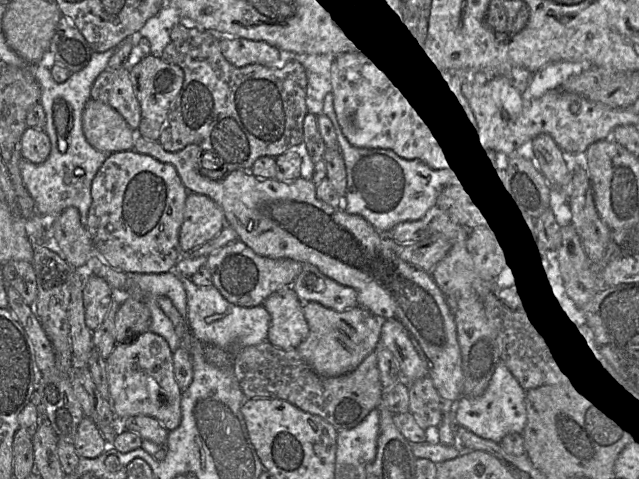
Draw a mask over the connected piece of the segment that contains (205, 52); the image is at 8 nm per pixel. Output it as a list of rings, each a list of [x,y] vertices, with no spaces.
[[[181,24],[171,30],[169,43],[161,58],[183,70],[184,82],[158,142],[168,152],[178,152],[187,145],[196,144],[206,157],[214,157],[219,169],[225,168],[227,174],[235,170],[250,171],[258,158],[276,158],[303,142],[303,125],[307,115],[307,74],[302,64],[291,57],[275,67],[261,64],[235,67],[223,56],[219,39],[220,36],[211,31],[186,28]]]

